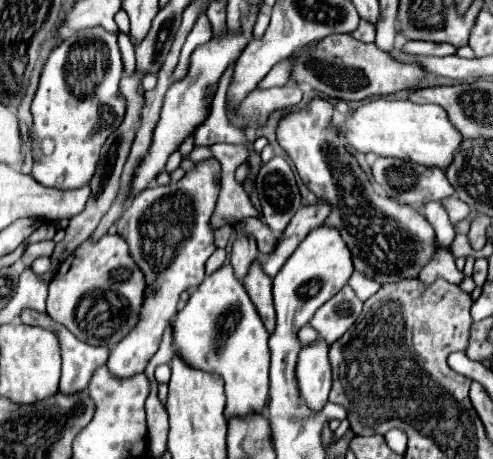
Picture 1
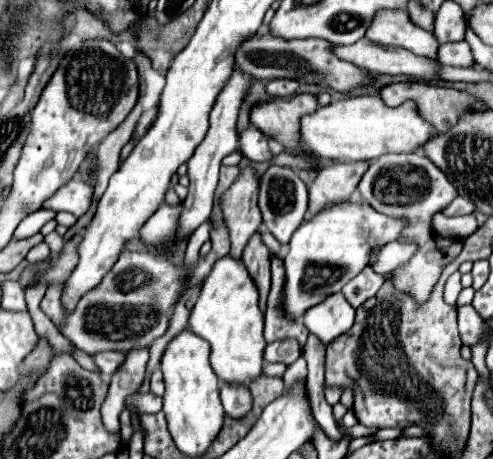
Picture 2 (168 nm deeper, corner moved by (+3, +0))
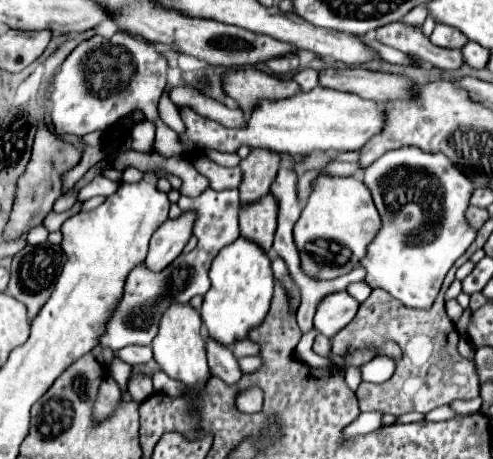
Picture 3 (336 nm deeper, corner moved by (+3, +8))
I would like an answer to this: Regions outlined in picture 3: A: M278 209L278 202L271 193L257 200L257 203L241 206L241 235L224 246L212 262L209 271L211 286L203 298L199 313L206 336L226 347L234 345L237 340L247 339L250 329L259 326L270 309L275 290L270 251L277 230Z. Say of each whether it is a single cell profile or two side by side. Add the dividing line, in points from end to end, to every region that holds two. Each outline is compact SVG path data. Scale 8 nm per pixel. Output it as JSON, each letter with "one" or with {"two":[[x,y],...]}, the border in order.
{"A":{"two":[[241,235],[251,239],[269,253]]}}

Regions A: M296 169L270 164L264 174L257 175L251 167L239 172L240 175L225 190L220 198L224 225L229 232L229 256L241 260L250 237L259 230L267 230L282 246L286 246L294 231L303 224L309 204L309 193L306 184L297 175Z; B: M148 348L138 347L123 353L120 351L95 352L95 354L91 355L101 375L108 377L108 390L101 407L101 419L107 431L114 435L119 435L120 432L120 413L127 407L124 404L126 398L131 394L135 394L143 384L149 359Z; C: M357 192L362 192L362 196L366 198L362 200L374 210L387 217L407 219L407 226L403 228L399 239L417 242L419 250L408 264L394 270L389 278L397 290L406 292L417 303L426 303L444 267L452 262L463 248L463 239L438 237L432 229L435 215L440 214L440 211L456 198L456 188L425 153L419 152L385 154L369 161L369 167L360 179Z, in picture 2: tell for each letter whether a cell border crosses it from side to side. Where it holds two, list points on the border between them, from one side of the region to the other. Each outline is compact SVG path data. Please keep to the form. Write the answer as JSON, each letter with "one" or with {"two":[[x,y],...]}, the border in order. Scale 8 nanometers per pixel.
{"A":{"two":[[259,175],[256,203],[261,215],[262,227]]},"B":{"two":[[123,352],[124,358],[122,363],[107,376]]},"C":"one"}

